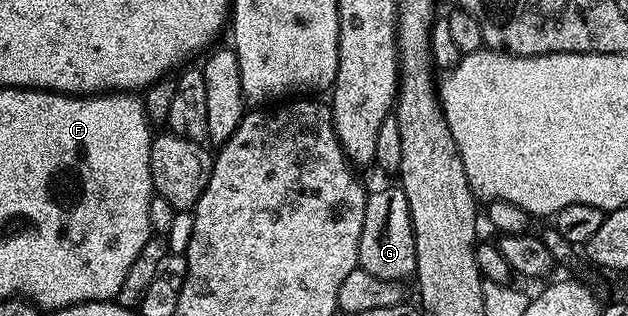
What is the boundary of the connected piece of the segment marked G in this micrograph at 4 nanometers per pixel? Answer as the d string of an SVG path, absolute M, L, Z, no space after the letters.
M399 185L381 187L370 194L365 201L363 213L363 233L359 237L359 253L357 261L360 270L375 273L375 277L383 277L394 281L405 281L417 269L415 253L415 237L413 222L407 205L407 197Z

